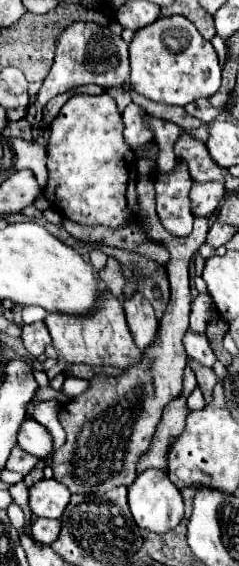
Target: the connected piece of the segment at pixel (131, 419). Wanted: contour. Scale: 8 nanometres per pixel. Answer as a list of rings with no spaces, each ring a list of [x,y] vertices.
[[[142,175],[136,183],[140,221],[148,227],[148,239],[170,253],[166,265],[170,279],[170,303],[160,321],[158,337],[144,351],[142,363],[128,367],[120,377],[94,375],[88,391],[60,405],[58,419],[66,431],[66,443],[54,453],[54,479],[64,483],[70,493],[100,493],[118,485],[130,487],[136,479],[136,461],[150,447],[150,439],[160,423],[164,407],[182,393],[182,373],[186,367],[186,351],[182,345],[190,315],[188,265],[194,253],[204,245],[208,233],[208,217],[196,217],[188,237],[172,237],[156,217],[152,177]]]

